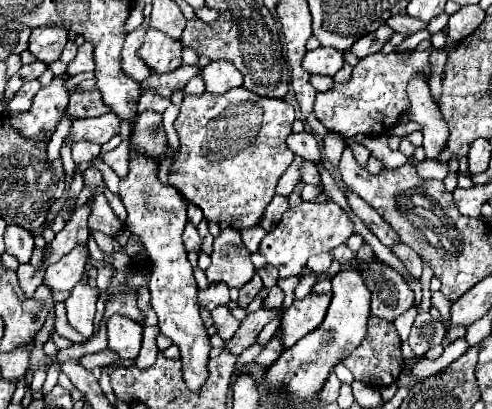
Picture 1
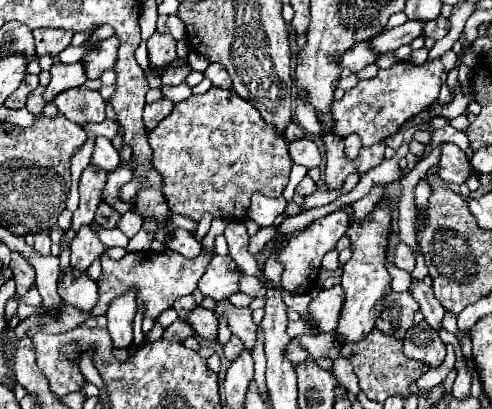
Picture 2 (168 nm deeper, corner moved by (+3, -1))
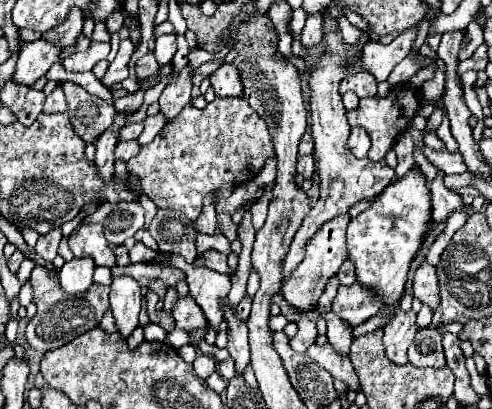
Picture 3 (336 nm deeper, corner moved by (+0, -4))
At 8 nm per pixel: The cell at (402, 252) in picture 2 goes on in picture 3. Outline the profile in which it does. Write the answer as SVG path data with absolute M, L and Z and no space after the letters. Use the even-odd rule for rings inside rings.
M422 262L416 270L414 270L414 282L412 282L412 290L414 290L414 296L428 304L432 310L436 308L436 302L440 300L438 298L438 278L436 278L436 272L434 272L434 266L428 264L428 262Z

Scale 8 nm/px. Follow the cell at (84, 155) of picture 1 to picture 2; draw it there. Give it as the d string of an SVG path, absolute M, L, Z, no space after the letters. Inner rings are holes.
M97 137L95 141L95 151L93 151L93 157L91 157L93 165L99 167L99 169L105 169L105 171L115 171L117 165L119 165L119 151L111 145L109 139L105 137Z

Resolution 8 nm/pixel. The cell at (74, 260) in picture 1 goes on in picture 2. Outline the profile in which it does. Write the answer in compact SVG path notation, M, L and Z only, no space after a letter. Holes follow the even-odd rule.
M85 225L77 231L77 237L71 241L71 265L73 273L79 275L87 271L87 267L99 259L107 247L101 243L97 233L91 229L91 225Z

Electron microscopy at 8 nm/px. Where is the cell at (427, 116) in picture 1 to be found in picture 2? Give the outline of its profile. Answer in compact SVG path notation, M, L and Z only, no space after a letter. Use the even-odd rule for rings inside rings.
M445 143L443 153L441 153L441 163L439 163L439 177L447 183L463 185L469 179L471 171L473 169L469 165L465 151L461 151L453 143Z

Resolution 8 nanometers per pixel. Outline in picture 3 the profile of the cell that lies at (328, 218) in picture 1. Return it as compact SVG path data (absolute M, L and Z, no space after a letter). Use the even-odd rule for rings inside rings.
M344 214L340 218L332 218L308 242L304 260L292 272L292 278L284 284L284 290L282 290L282 296L286 294L286 300L292 306L302 308L302 310L312 310L312 308L318 306L318 298L324 292L324 286L326 286L328 278L334 276L338 272L340 264L348 258L348 252L346 252L346 226L348 226L348 222L350 222L348 214Z

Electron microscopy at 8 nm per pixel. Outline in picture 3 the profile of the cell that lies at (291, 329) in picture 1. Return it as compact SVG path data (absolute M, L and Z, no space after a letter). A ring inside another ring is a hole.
M354 282L352 286L340 286L338 294L332 302L334 314L340 316L344 322L348 322L348 326L358 326L364 320L368 320L370 316L380 312L380 302L376 302L376 298L372 298L372 294L368 294L368 290L364 290L364 286L360 286L358 282Z

